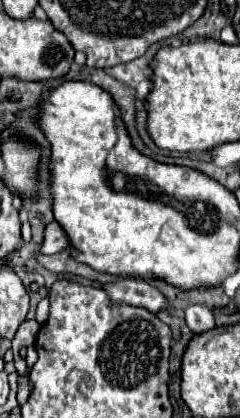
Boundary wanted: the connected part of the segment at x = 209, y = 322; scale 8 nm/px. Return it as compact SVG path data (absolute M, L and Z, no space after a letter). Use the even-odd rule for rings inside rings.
M189 306L185 310L185 320L187 320L187 326L191 328L191 332L195 332L195 334L201 334L201 332L215 328L213 312L205 306Z

